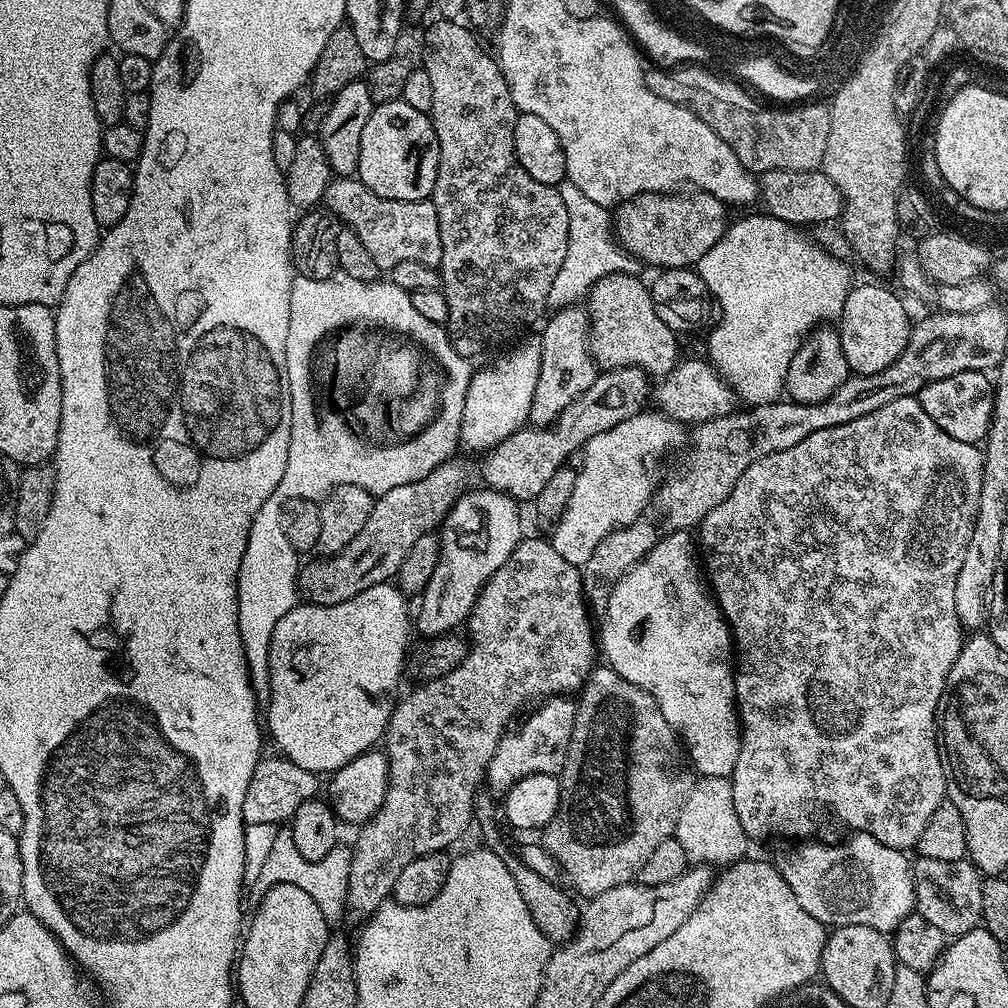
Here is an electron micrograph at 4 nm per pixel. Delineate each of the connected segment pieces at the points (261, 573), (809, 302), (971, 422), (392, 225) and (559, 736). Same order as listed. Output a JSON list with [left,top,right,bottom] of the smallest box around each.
[[238,274,473,698],[694,214,854,405],[918,372,996,445],[322,178,442,270],[486,696,577,794]]

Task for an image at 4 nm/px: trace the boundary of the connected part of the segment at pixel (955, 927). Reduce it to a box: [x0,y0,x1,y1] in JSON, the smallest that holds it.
[911,856,982,938]

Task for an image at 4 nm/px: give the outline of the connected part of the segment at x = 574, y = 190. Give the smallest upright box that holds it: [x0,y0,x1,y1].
[548,178,618,310]

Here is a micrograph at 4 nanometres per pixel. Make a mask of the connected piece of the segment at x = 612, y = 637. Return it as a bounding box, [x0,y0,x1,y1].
[598,531,740,777]

